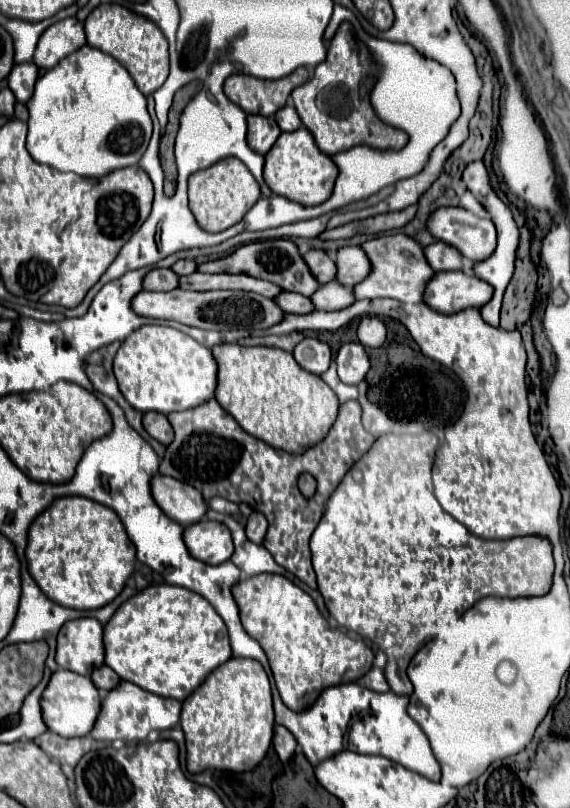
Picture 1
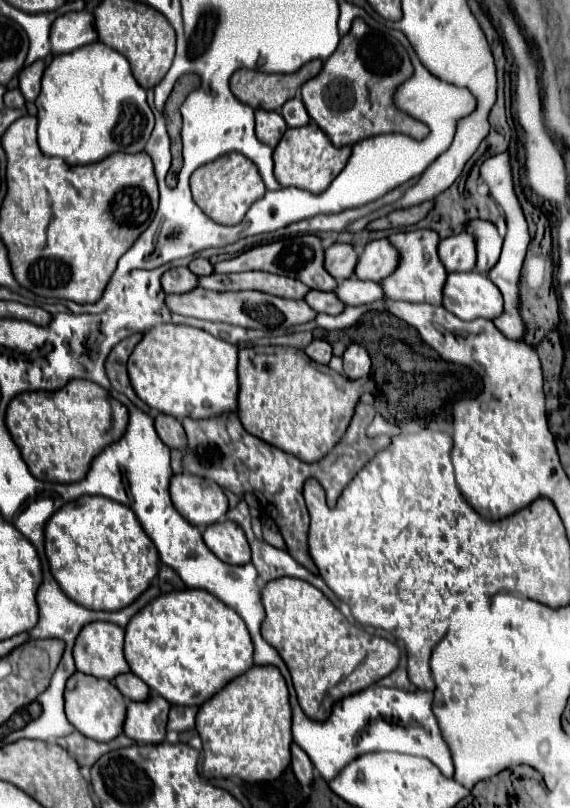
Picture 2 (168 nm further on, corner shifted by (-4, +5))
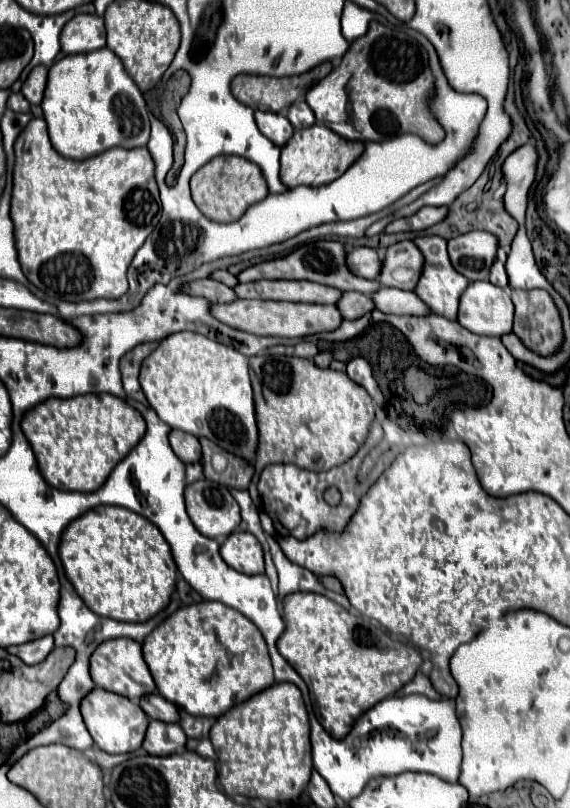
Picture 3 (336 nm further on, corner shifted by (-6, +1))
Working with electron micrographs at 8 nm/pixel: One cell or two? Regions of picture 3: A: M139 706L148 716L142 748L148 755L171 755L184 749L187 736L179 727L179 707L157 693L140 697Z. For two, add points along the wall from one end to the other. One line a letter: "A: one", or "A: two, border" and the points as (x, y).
A: two, border (148, 718), (163, 720), (177, 723)

